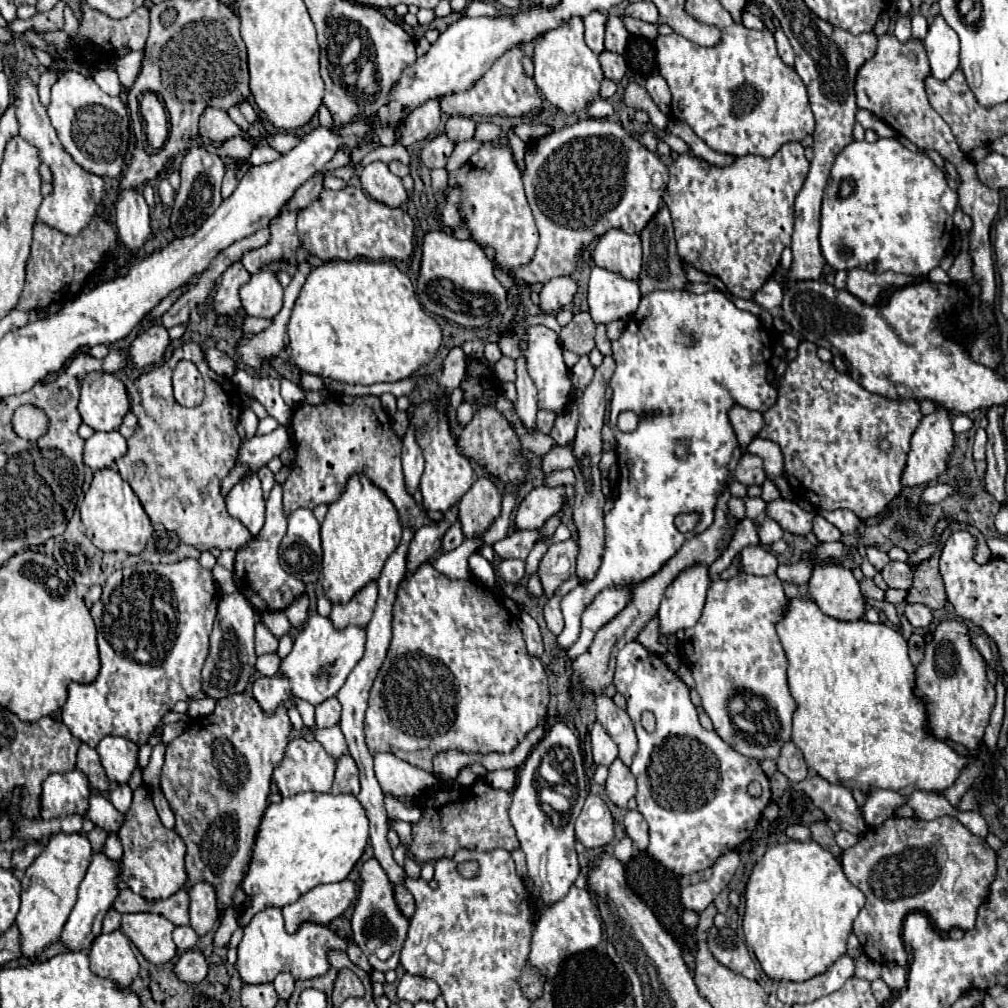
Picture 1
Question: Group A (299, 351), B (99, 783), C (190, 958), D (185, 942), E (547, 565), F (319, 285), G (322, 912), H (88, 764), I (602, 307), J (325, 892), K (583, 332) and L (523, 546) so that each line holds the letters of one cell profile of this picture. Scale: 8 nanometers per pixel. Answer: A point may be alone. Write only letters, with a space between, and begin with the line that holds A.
A F
B H
C
D
E
G J
I
K
L

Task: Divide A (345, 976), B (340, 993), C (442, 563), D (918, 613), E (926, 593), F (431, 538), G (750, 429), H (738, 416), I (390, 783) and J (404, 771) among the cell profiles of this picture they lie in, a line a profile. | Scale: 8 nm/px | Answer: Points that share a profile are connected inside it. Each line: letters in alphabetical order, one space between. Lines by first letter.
A B
C
D
E
F
G H
I J

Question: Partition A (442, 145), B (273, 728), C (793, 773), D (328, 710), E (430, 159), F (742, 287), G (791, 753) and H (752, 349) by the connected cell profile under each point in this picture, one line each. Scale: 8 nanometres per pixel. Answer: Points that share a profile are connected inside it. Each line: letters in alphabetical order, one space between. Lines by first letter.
A E
B
C G
D
F
H

